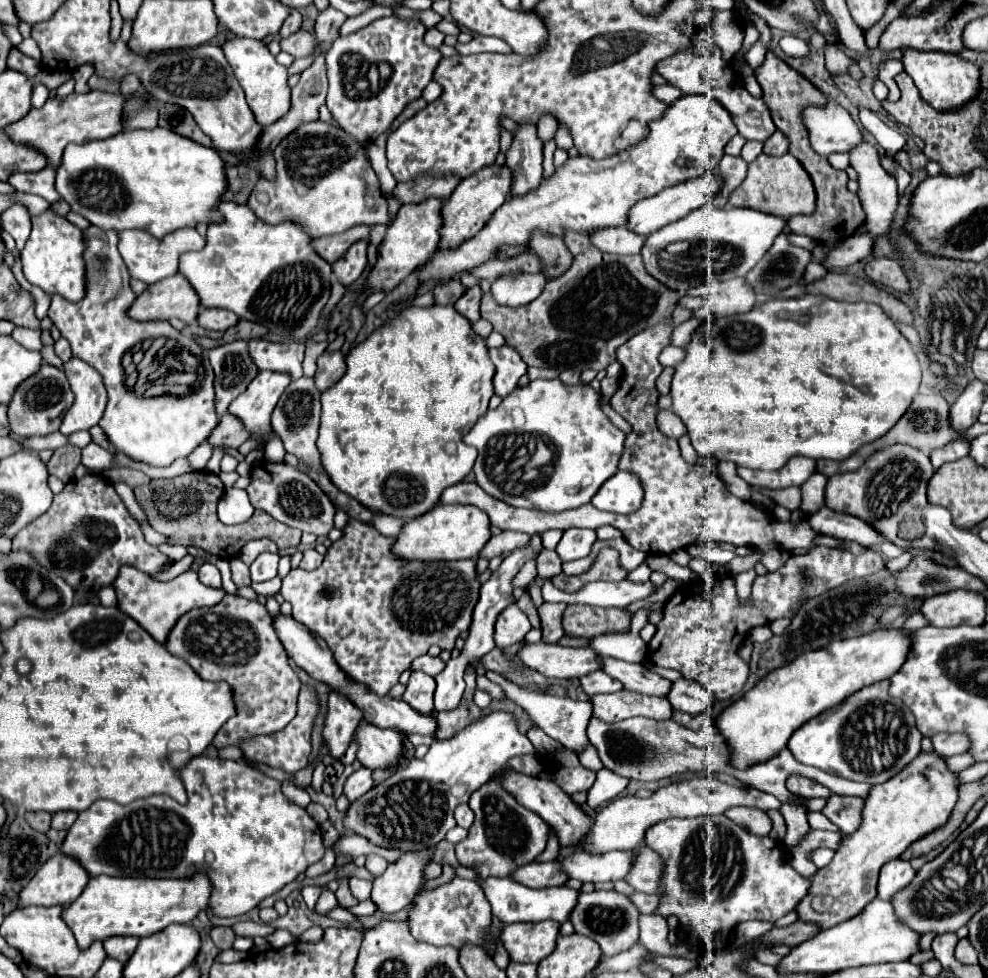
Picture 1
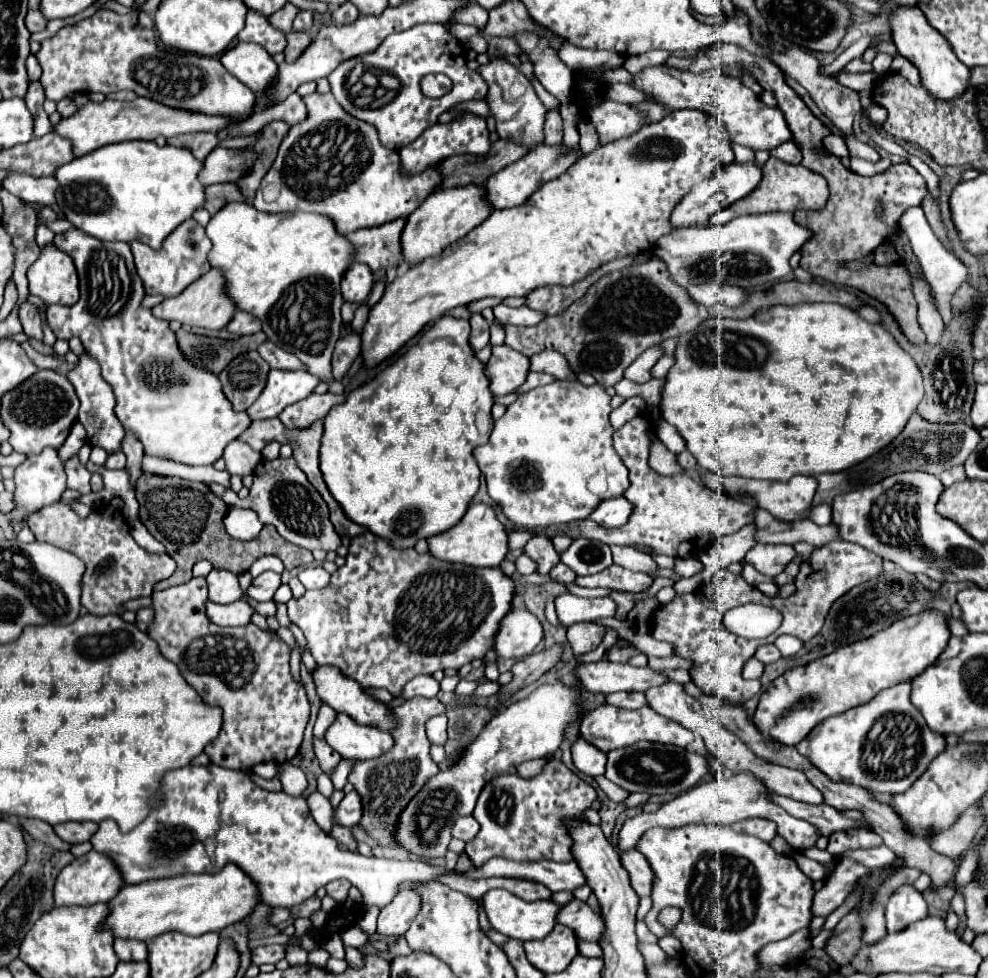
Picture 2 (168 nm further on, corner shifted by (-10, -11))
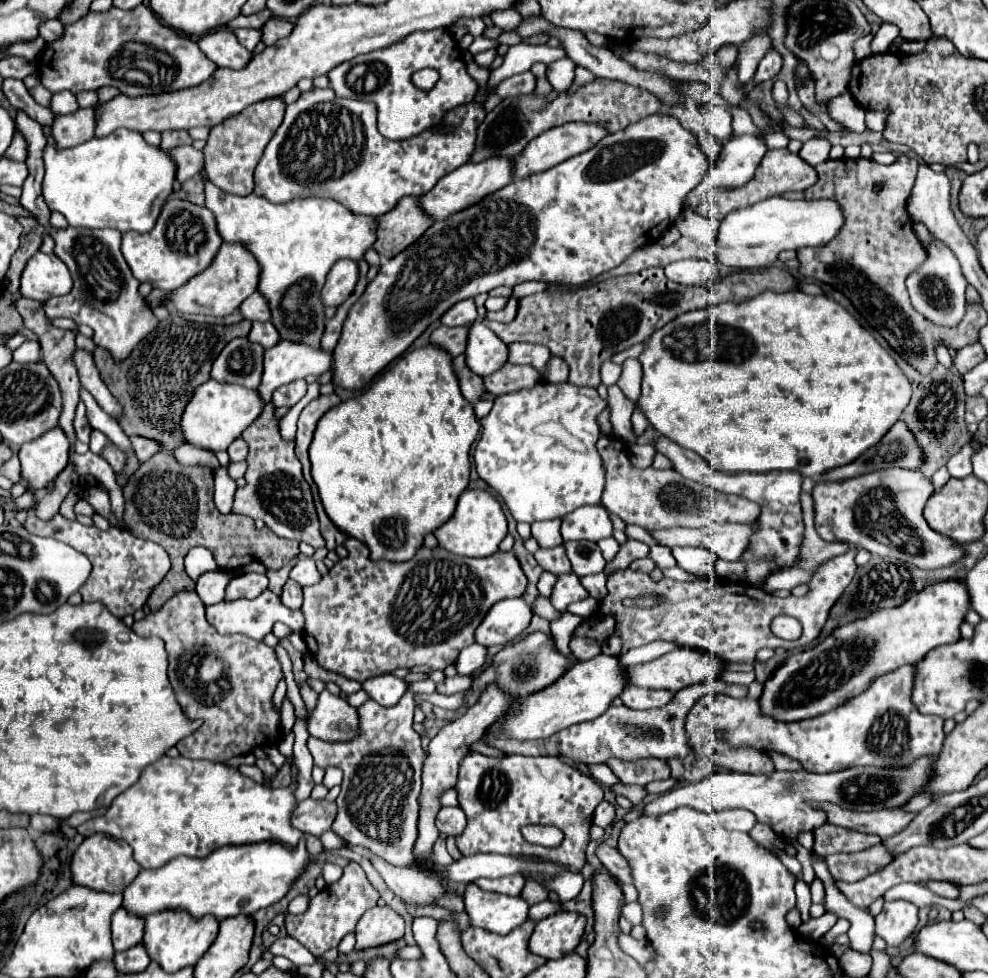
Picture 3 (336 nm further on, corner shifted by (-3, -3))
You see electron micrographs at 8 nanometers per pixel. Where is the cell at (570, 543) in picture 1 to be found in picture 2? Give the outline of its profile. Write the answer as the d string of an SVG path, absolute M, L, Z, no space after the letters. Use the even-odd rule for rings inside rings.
M575 539L571 547L561 553L561 561L569 565L577 575L593 575L613 563L609 545L591 539Z

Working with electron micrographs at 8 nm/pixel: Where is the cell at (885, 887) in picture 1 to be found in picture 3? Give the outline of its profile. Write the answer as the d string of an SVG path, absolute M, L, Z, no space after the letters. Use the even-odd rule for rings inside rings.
M910 901L884 903L882 913L876 917L876 935L880 935L888 947L902 945L918 925L918 907Z

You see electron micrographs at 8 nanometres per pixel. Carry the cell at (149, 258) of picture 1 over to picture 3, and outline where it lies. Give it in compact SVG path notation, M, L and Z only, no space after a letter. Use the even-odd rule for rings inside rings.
M170 199L164 203L150 233L122 233L122 255L132 275L140 283L148 281L152 287L164 291L174 291L202 273L214 261L220 245L222 237L216 231L214 213L206 207L180 199Z

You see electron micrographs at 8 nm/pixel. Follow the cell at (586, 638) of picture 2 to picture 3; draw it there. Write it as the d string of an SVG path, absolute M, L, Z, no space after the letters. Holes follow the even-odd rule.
M582 637L570 641L570 651L572 651L572 655L574 655L578 661L588 661L588 659L600 655L598 643L588 641L588 639L582 639Z

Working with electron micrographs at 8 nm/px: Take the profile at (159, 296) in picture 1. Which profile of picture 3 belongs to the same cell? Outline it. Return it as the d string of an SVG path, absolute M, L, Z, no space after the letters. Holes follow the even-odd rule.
M222 243L214 263L198 275L198 279L190 279L186 287L180 287L172 293L170 305L182 313L200 313L200 315L216 315L226 317L234 313L246 297L250 297L258 289L260 267L256 257L240 243Z

